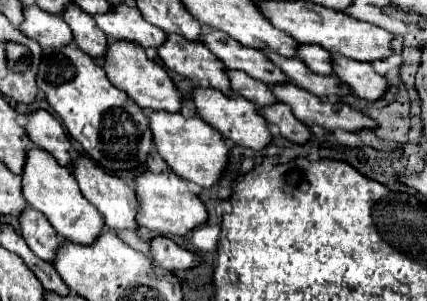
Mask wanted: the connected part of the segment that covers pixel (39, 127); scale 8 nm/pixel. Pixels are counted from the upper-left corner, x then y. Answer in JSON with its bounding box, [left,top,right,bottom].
[24,109,72,165]

